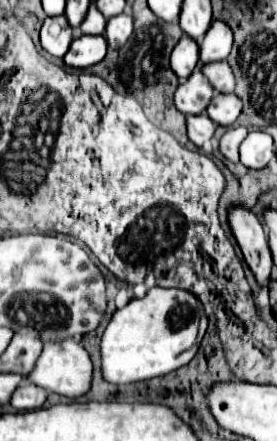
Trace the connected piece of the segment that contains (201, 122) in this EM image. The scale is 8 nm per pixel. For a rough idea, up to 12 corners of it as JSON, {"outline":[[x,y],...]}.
{"outline":[[206,114],[186,116],[188,138],[204,146],[214,134]]}

